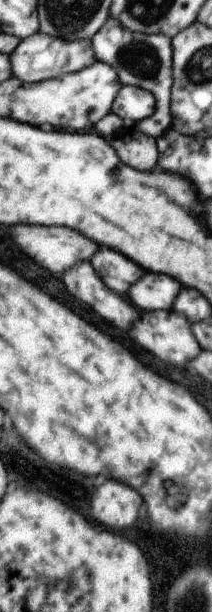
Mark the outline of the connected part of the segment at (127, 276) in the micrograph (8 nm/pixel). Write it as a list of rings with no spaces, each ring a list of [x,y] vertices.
[[[107,247],[105,253],[97,257],[97,261],[91,261],[91,265],[97,275],[109,285],[109,289],[117,289],[117,293],[129,291],[129,287],[143,275],[141,267],[137,267],[131,259]]]

